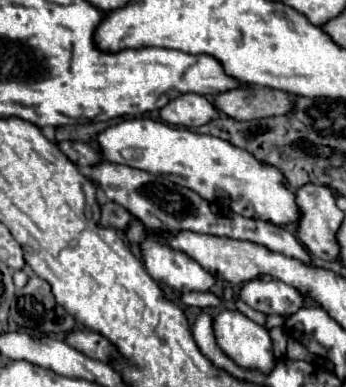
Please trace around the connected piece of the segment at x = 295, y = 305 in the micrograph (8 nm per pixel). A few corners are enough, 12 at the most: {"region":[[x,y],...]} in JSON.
{"region":[[254,279],[240,299],[266,315],[292,315],[304,301],[278,279]]}

